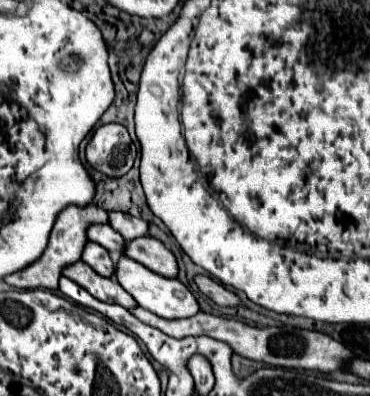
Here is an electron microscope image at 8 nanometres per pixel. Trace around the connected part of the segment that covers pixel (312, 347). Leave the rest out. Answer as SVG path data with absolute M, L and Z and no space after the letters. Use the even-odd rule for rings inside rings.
M136 306L130 308L130 312L162 330L164 334L170 334L174 338L186 338L186 336L210 336L214 340L226 342L236 354L250 358L250 360L258 360L264 362L268 366L282 366L282 368L302 368L302 370L318 370L318 372L334 372L334 370L342 370L342 364L350 358L354 358L354 354L340 342L336 342L334 338L322 334L322 332L312 332L312 330L292 330L292 328L254 328L248 324L242 324L238 320L232 318L222 318L222 316L214 316L214 314L206 314L206 312L198 312L196 316L184 318L184 320L166 320L166 318L158 318L152 312L146 312L144 308Z

